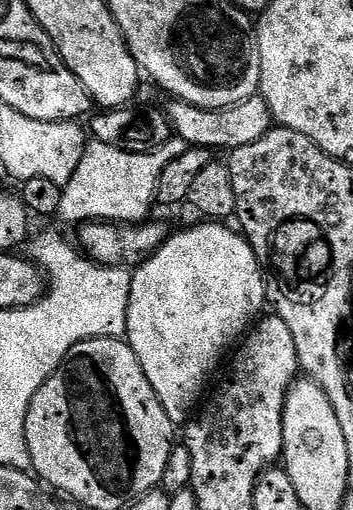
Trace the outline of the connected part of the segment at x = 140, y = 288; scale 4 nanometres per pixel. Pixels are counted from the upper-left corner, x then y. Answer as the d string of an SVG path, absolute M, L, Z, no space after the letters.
M201 223L203 224L197 228L189 228L185 232L177 233L176 236L175 233L168 235L167 241L153 255L134 269L131 278L131 297L129 298L129 310L127 311L127 334L125 339L131 345L131 349L137 354L137 358L141 362L141 370L145 370L145 378L149 378L149 386L153 386L153 390L157 394L161 406L169 414L172 424L176 426L182 425L188 419L189 414L196 411L197 405L204 395L203 387L206 386L207 379L211 376L211 371L218 366L219 359L223 355L225 355L224 357L228 355L232 345L252 327L253 321L264 311L264 309L262 310L263 304L265 306L265 281L261 260L257 255L256 249L248 244L246 239L238 231L235 231L236 233L230 232L229 229L223 228L227 226L224 226L222 223Z

